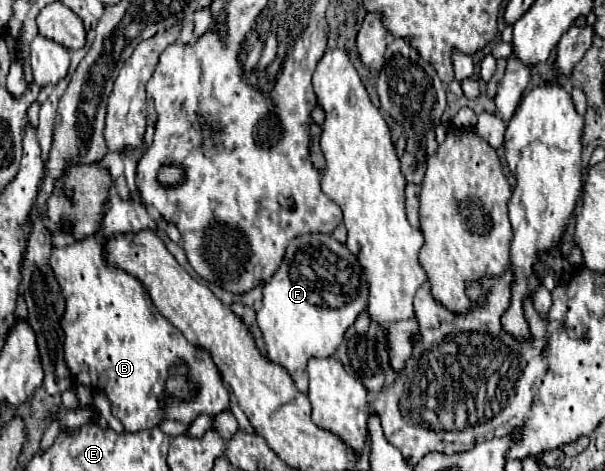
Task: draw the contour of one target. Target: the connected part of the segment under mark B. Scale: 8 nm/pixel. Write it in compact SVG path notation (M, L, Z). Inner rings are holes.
M112 191L108 195L106 211L104 211L98 233L92 235L90 239L83 239L62 247L62 249L52 249L52 255L50 255L50 267L54 269L62 295L66 299L66 313L62 317L62 329L66 333L64 359L68 363L68 369L78 385L86 385L90 389L102 389L112 403L112 415L116 419L120 419L120 423L124 425L126 431L132 431L132 433L142 431L142 429L152 429L158 423L162 423L162 419L176 419L176 421L190 423L200 413L208 413L214 417L220 411L230 407L228 391L222 385L222 379L220 379L218 369L216 369L214 361L210 359L210 355L206 351L202 351L200 347L192 345L190 341L186 341L186 337L172 323L168 323L168 319L164 315L160 315L160 311L156 311L146 287L142 287L142 283L136 277L128 275L124 269L114 267L112 263L106 261L106 241L120 232L136 233L136 231L146 231L146 229L156 233L154 217L150 217L150 213L140 203L134 203L132 199L126 203L118 197L116 191ZM200 355L202 355L202 381L196 381L196 363L198 363ZM182 359L192 369L192 375L194 375L192 383L196 385L196 395L194 395L194 399L182 401L182 403L170 399L166 403L166 407L162 409L158 401L160 401L160 395L164 389L164 381L168 377L168 369L176 363L180 363Z

